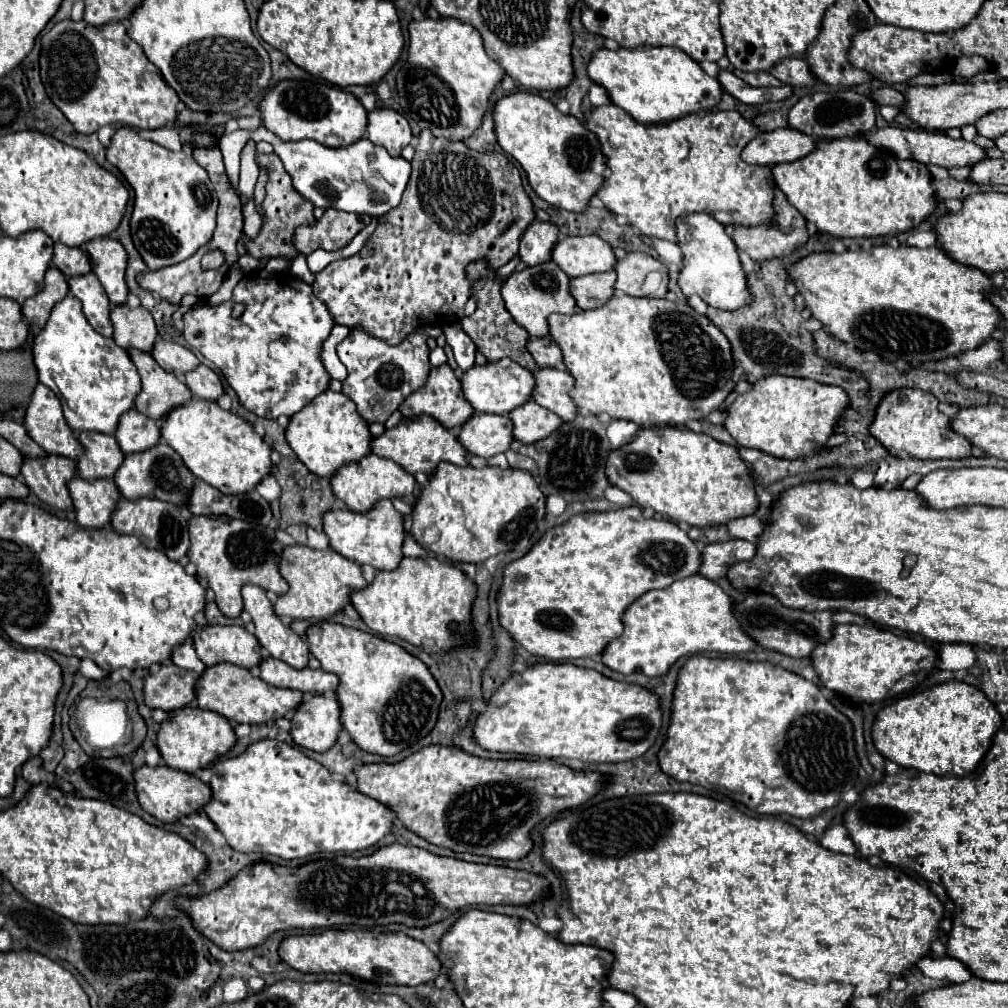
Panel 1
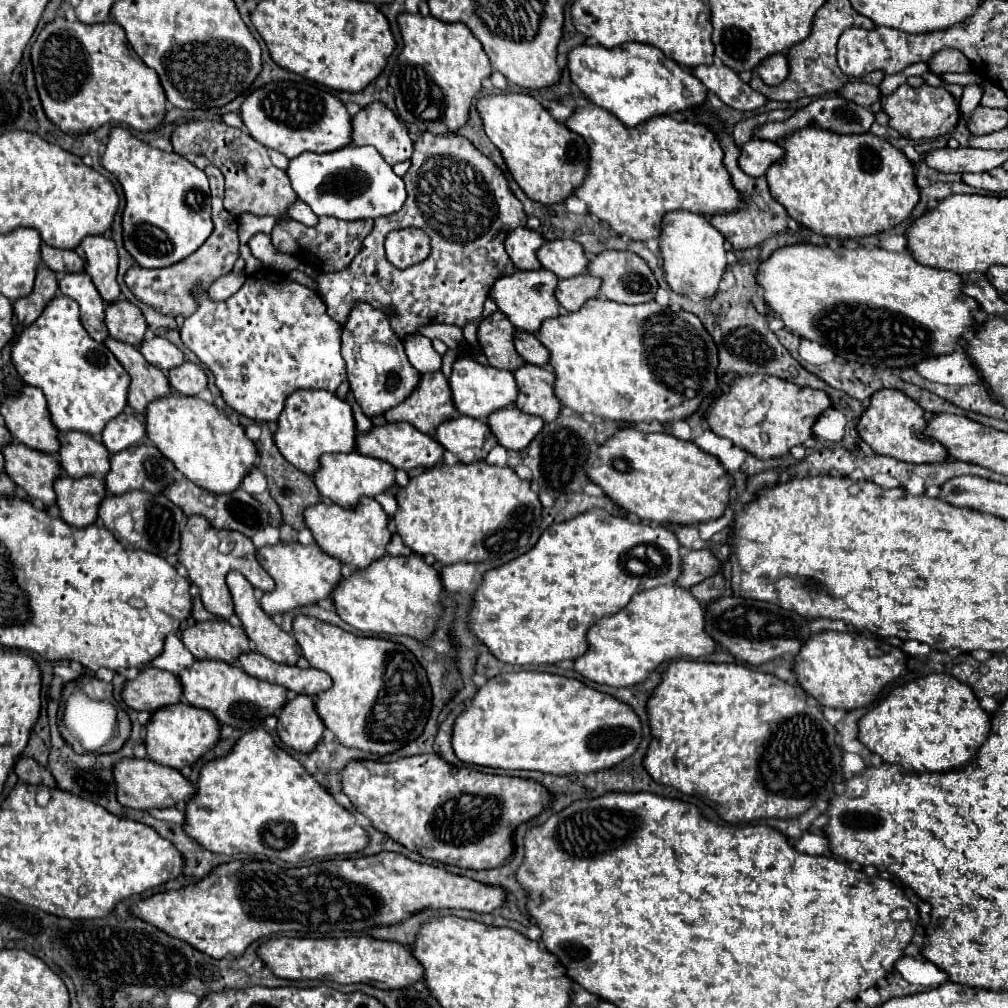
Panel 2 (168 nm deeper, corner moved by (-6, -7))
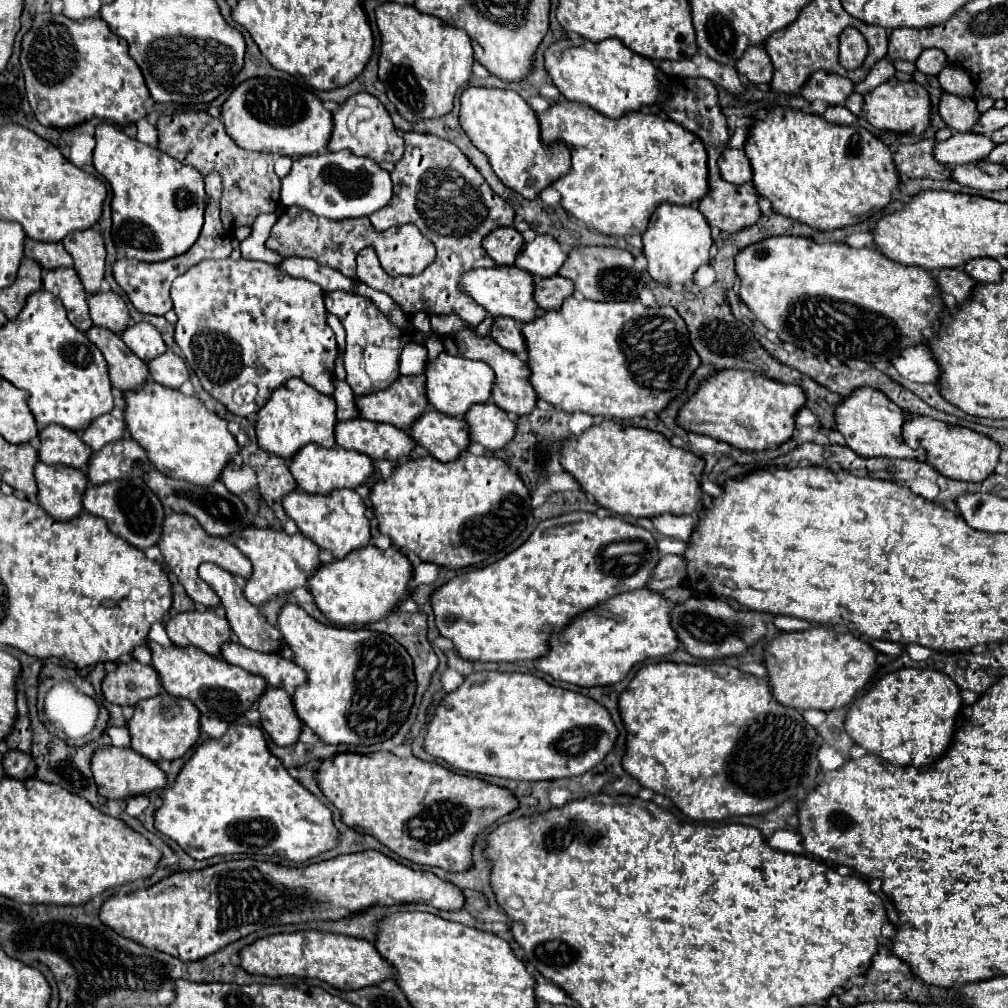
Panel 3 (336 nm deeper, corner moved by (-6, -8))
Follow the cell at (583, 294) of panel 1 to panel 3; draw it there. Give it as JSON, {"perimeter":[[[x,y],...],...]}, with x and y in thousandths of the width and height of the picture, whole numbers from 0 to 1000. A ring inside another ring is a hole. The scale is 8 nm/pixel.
{"perimeter":[[[556,273],[552,275],[544,275],[544,277],[532,277],[532,289],[530,289],[530,297],[532,301],[546,309],[546,307],[556,307],[560,297],[569,293],[569,285],[565,277],[560,277]]]}

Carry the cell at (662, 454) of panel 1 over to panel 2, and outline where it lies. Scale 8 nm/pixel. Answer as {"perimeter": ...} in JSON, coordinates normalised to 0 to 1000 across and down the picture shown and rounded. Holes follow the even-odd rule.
{"perimeter":[[[629,423],[615,425],[579,458],[581,472],[621,508],[649,520],[694,520],[718,510],[724,496],[724,472],[712,456],[696,448],[688,438],[673,437],[661,429],[635,429]]]}

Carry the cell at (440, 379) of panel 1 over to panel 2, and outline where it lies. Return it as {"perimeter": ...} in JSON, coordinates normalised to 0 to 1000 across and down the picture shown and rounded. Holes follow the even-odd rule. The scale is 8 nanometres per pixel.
{"perimeter":[[[438,369],[419,371],[409,391],[395,403],[381,409],[385,419],[405,419],[421,431],[429,431],[437,419],[452,413],[444,377]]]}

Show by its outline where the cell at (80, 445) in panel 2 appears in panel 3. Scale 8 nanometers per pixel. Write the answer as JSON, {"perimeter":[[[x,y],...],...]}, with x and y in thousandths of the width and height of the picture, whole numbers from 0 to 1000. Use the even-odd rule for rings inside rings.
{"perimeter":[[[44,424],[40,428],[40,457],[44,457],[46,461],[65,461],[65,463],[73,463],[73,465],[85,465],[89,453],[91,453],[91,445],[79,436],[79,432],[75,428],[67,428],[65,424]]]}

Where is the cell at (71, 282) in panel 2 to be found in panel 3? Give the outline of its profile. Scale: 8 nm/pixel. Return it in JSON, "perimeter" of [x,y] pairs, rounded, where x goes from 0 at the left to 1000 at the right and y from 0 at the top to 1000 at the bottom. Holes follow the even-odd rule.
{"perimeter":[[[60,265],[60,267],[48,269],[44,273],[44,287],[62,297],[67,309],[67,316],[79,328],[85,330],[91,324],[91,316],[87,311],[87,291],[83,289],[73,267]]]}

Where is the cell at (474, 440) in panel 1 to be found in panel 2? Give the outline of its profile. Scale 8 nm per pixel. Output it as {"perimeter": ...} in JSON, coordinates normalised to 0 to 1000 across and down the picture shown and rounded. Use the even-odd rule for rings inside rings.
{"perimeter":[[[450,413],[433,425],[431,437],[458,460],[480,456],[482,450],[492,442],[488,431],[484,431],[484,421],[464,413]]]}

